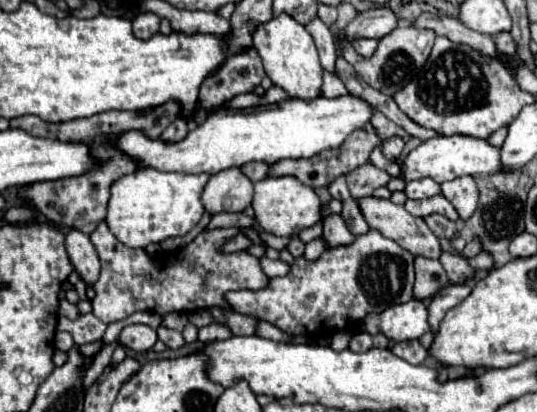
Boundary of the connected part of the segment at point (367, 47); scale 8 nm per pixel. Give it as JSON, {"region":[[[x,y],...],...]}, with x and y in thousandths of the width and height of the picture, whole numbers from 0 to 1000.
{"region":[[[672,92],[672,97],[665,97],[665,102],[657,107],[657,117],[661,117],[672,136],[687,141],[687,136],[695,136],[695,126],[698,126],[698,117],[702,117],[702,97],[691,97],[691,92]]]}

